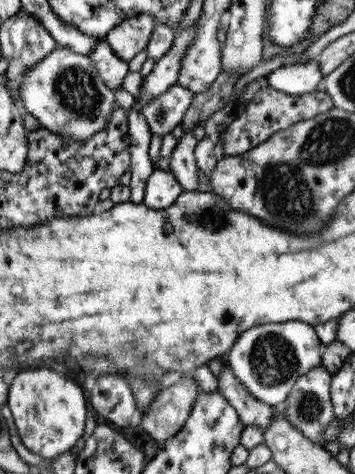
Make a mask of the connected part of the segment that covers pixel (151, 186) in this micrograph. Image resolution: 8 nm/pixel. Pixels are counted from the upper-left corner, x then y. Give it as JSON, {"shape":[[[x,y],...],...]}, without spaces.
{"shape":[[[155,168],[145,185],[143,205],[154,210],[168,209],[182,192],[182,186],[172,172]]]}

